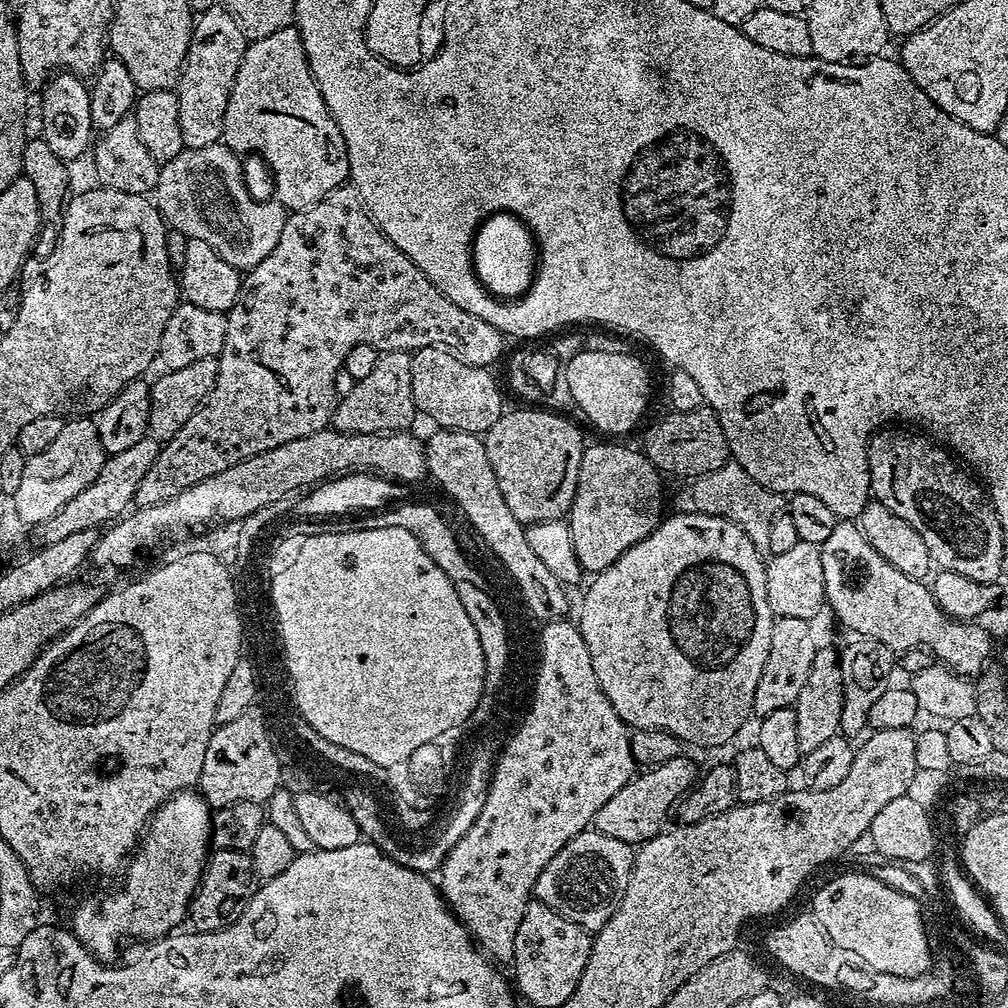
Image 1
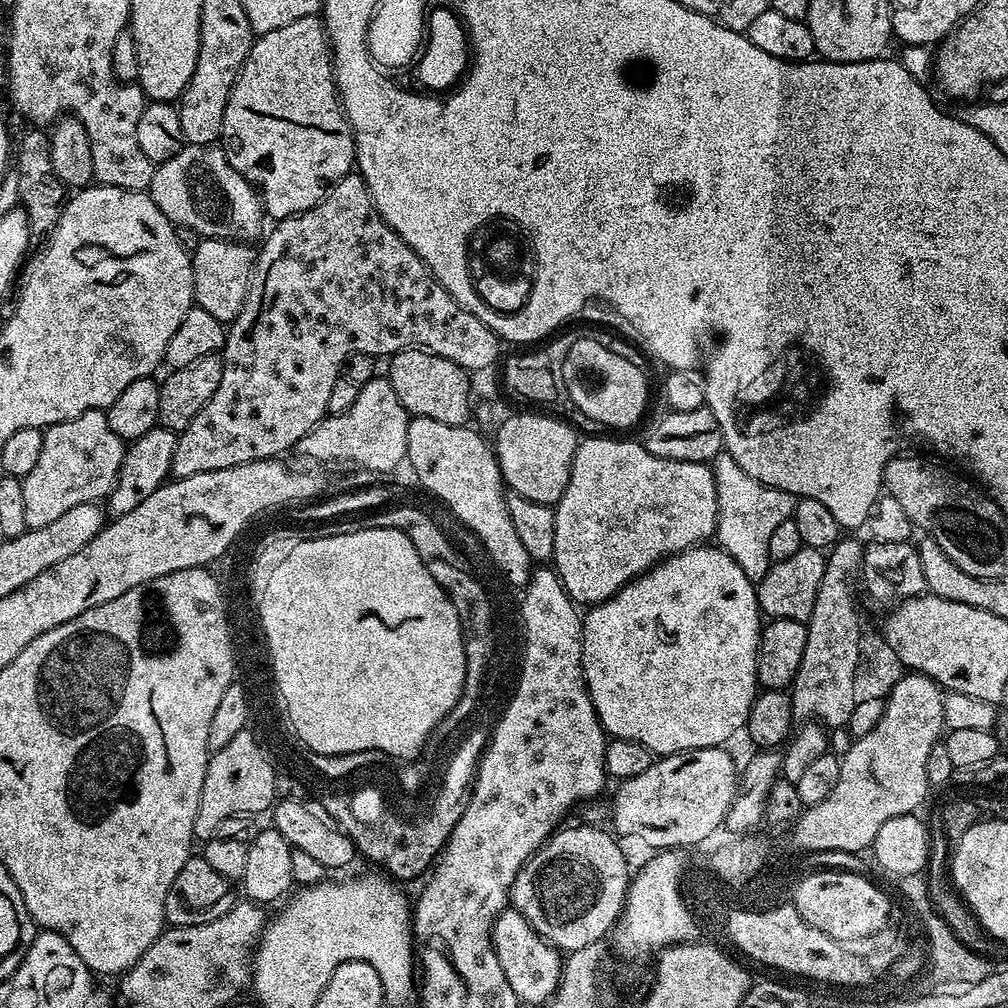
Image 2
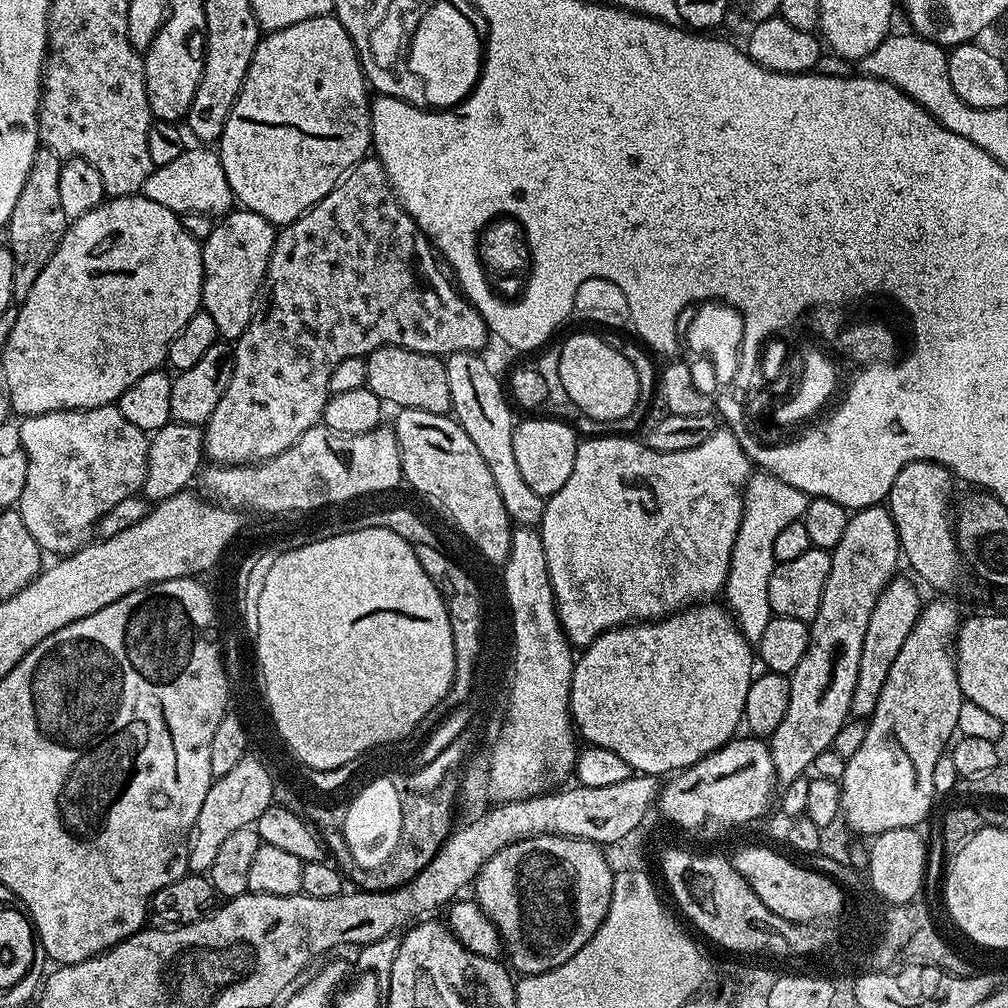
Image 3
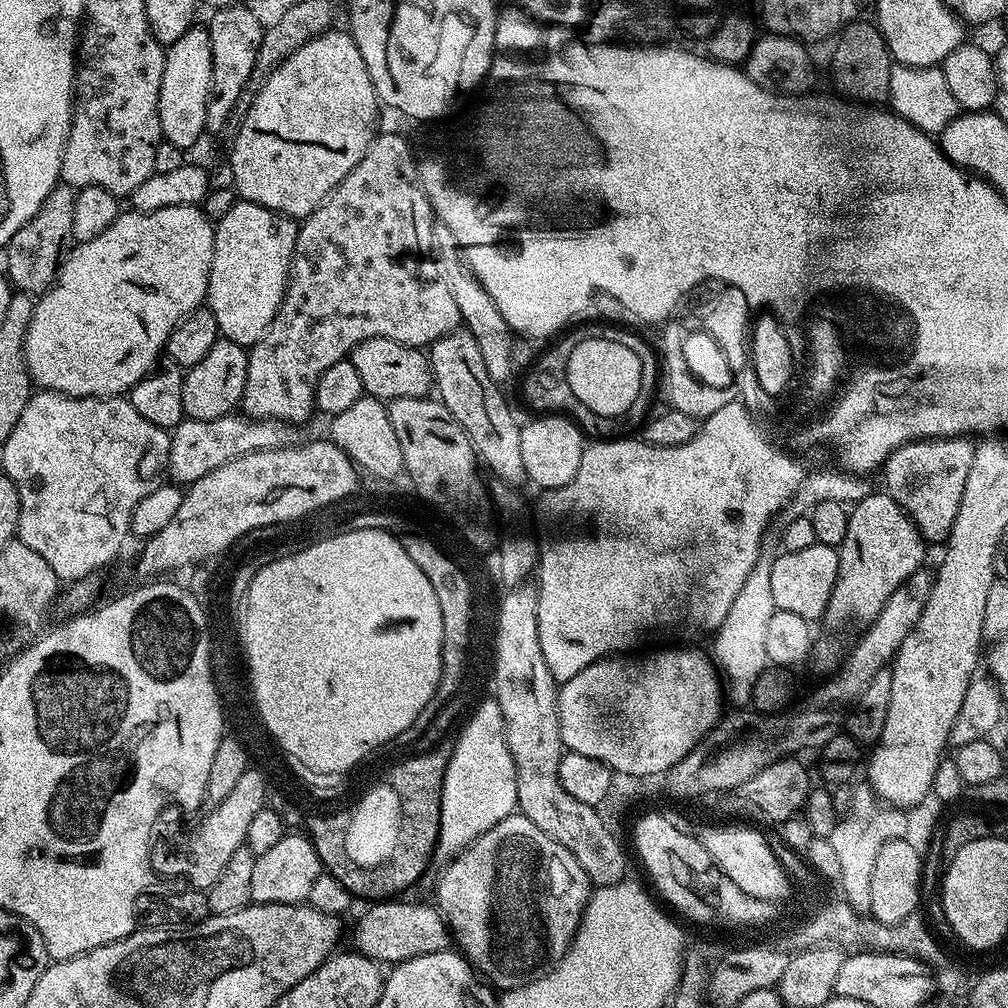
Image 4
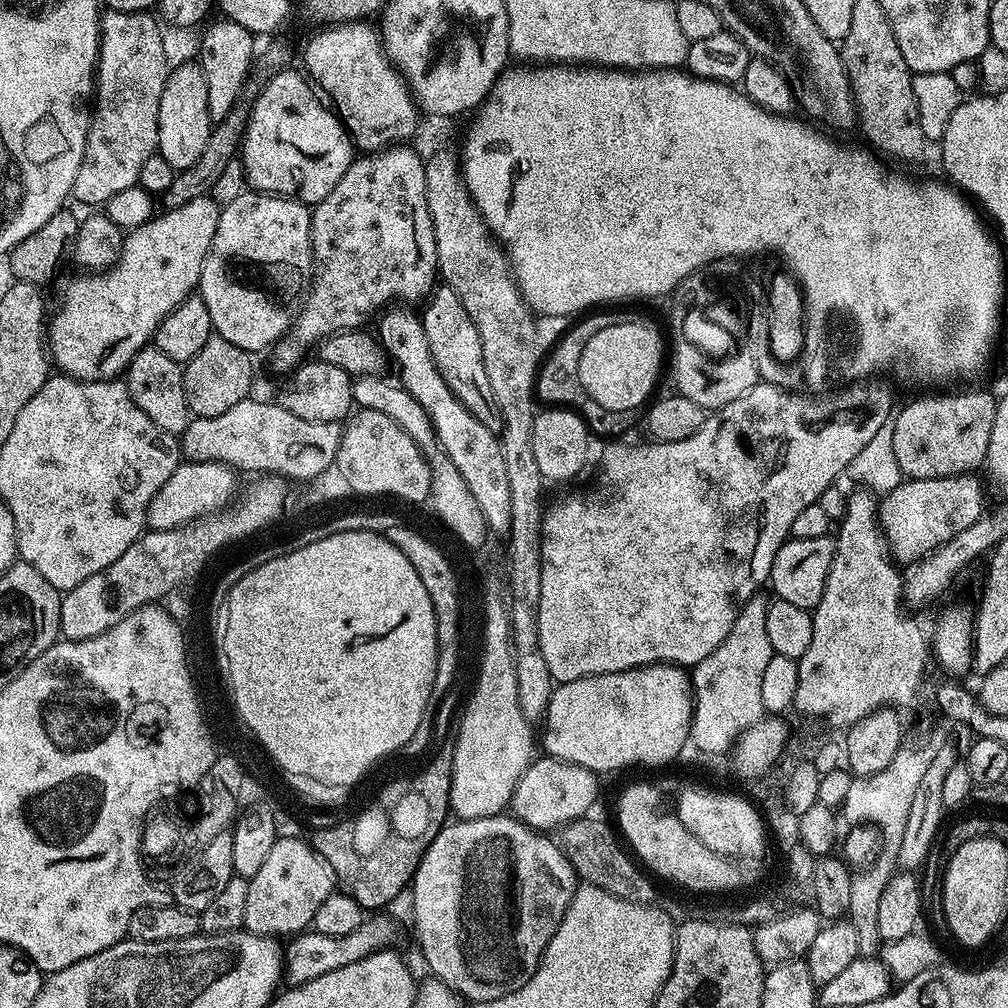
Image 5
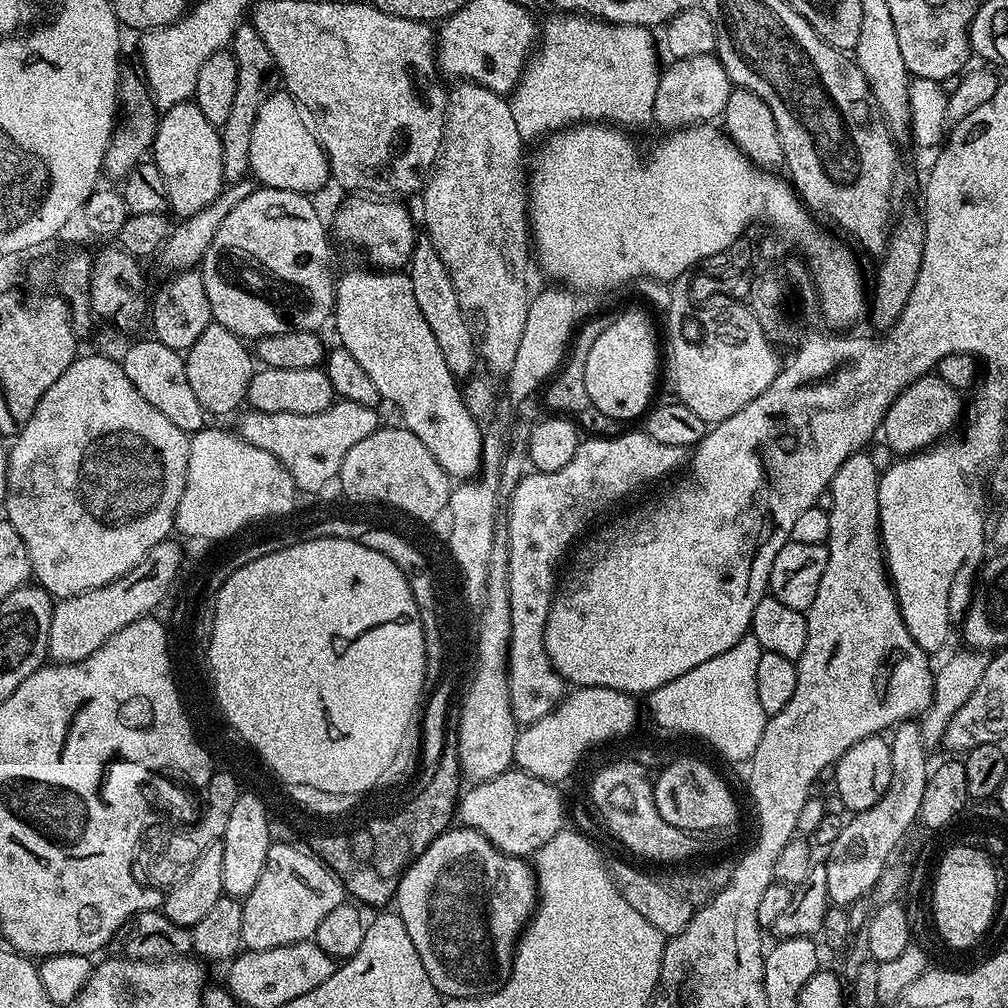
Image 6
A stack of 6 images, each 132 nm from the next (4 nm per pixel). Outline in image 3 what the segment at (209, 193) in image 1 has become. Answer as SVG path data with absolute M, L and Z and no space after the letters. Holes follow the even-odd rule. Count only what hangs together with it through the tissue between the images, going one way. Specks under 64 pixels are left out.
M189 147L178 158L174 158L174 162L153 167L144 183L142 195L150 198L150 202L158 202L158 206L166 206L177 214L185 214L184 212L227 213L233 207L234 197L230 190L230 182L226 182L226 170L222 170L219 155L211 147L195 147Z

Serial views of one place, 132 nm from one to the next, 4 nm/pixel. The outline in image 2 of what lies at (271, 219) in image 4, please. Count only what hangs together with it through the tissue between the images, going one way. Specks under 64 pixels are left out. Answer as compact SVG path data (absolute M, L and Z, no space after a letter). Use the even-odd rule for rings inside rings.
M204 238L199 241L196 252L191 253L194 270L194 304L206 310L213 318L218 318L225 326L238 318L246 302L252 272L256 269L257 249L251 243L239 240L214 240Z

